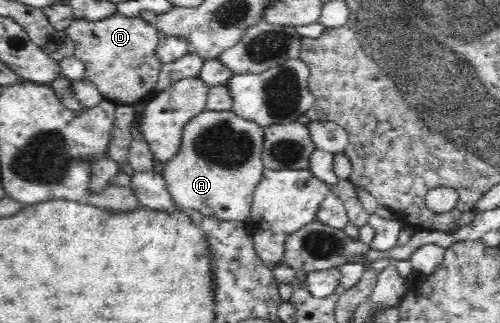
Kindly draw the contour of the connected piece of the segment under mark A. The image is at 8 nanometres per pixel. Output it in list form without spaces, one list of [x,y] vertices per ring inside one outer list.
[[[205,110],[195,115],[182,133],[180,152],[165,164],[165,178],[179,208],[196,209],[223,221],[250,222],[253,192],[264,172],[264,129],[232,110]]]

